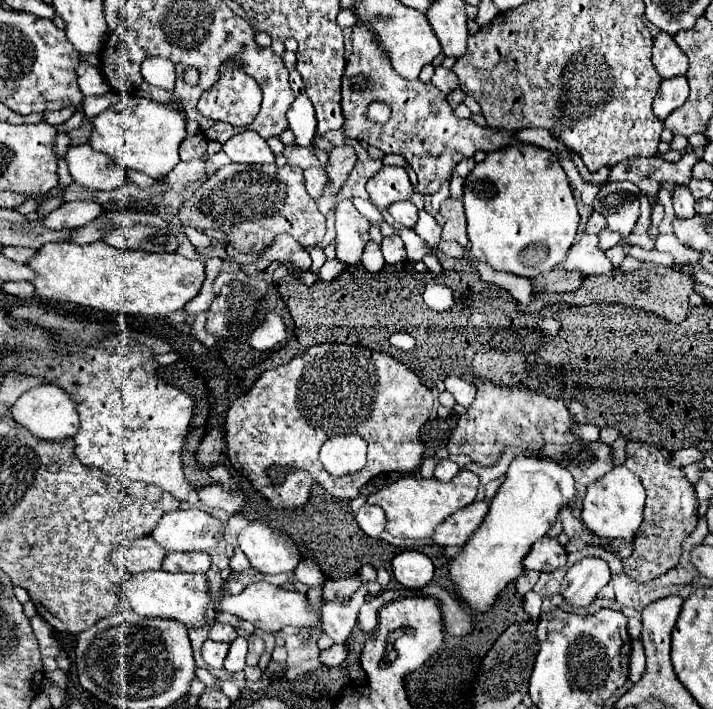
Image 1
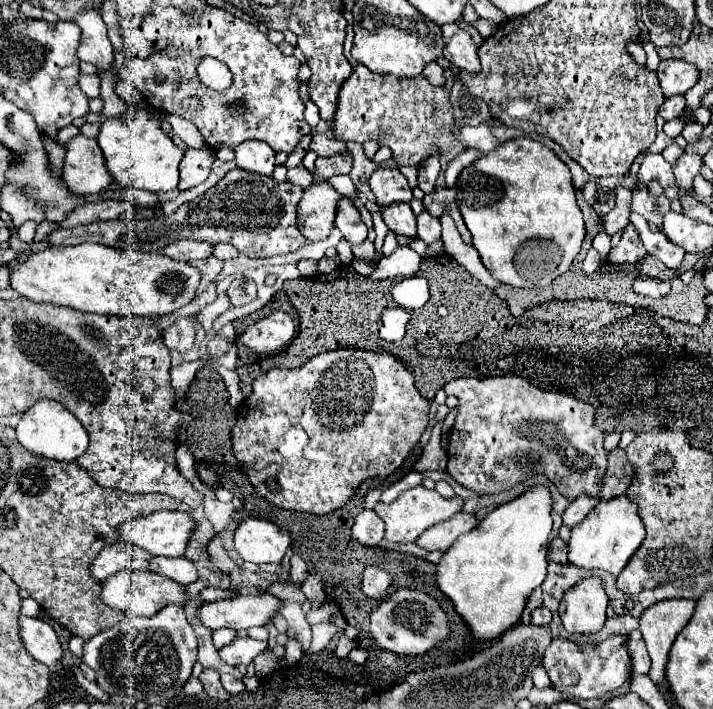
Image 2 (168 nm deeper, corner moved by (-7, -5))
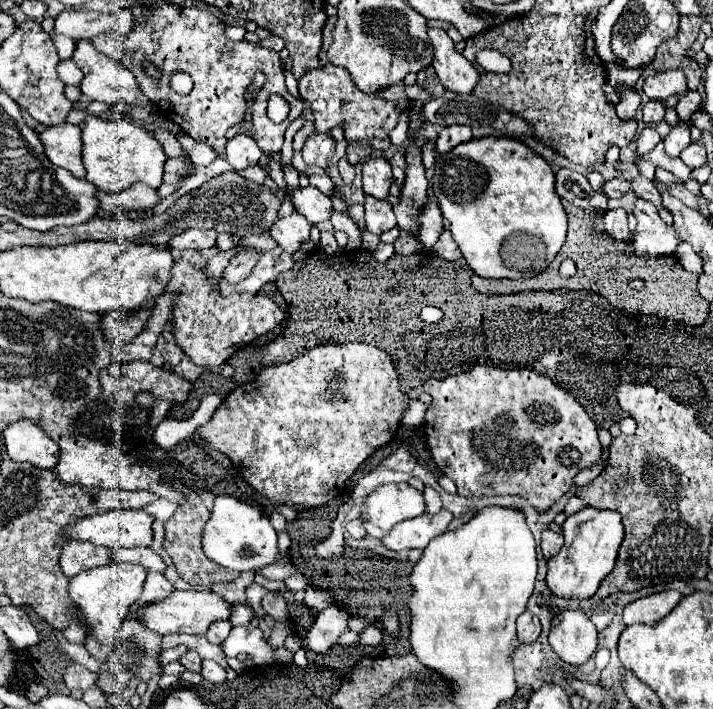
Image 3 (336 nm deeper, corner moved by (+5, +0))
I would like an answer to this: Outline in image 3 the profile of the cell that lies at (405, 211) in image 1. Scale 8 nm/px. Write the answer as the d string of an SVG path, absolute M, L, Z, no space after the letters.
M366 196L364 212L368 230L374 234L388 232L396 226L396 214L392 212L392 204L388 200L376 200L372 196Z

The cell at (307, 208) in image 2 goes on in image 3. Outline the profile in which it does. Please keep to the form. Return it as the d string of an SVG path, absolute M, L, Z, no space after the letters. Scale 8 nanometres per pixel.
M294 210L290 216L276 220L270 234L282 250L294 254L302 248L304 242L310 240L310 230L312 230L312 222L308 222L304 216L300 216L300 212Z

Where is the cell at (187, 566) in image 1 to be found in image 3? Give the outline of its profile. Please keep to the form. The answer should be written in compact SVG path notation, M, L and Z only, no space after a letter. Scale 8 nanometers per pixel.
M120 548L120 550L114 550L114 560L142 564L144 568L160 572L160 574L164 574L164 570L166 570L164 560L150 548Z

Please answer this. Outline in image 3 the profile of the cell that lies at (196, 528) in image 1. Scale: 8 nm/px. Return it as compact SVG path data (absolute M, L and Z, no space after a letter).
M110 510L106 514L86 516L84 520L74 522L68 530L72 540L88 540L110 548L136 548L136 546L148 548L152 544L152 524L154 516L148 514L146 510Z

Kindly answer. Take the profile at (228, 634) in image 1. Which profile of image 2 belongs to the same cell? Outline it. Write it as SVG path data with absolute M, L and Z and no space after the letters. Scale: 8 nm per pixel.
M218 629L212 637L214 637L214 645L216 645L216 649L222 649L222 647L226 647L228 643L234 641L236 631L232 631L232 629Z

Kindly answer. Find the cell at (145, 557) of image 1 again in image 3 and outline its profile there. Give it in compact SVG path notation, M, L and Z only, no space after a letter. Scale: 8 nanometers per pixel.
M70 540L64 544L64 554L60 556L60 568L68 578L76 576L82 570L90 570L94 566L106 566L112 562L112 550L80 540Z

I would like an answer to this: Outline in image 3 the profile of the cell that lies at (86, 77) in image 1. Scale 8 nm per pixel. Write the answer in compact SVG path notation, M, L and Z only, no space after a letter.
M62 60L58 64L58 76L68 86L80 86L80 82L82 82L82 72L72 60Z

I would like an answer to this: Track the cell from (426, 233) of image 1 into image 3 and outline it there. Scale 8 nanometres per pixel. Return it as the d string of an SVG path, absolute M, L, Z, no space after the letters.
M428 202L428 208L424 208L424 216L420 216L420 240L424 240L424 248L430 250L438 236L444 230L444 218L436 202Z

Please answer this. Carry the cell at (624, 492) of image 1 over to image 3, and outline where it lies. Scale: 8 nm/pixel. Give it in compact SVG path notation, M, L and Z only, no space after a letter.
M586 506L584 510L572 514L562 524L564 546L560 552L548 560L548 588L562 598L590 598L598 590L600 582L612 572L618 548L624 538L624 526L618 512L598 510Z

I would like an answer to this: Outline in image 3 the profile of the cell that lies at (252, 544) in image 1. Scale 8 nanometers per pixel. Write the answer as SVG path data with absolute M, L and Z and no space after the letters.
M232 496L216 498L210 520L204 526L202 546L210 560L214 560L230 570L236 570L236 572L256 570L266 564L272 564L272 562L276 562L276 558L280 554L278 546L276 546L276 532L270 524L268 516L262 514L254 506L238 502Z

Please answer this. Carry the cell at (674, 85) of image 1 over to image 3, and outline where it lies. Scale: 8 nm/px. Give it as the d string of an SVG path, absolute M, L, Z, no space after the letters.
M650 100L650 102L646 102L642 106L642 112L644 112L644 122L646 124L654 124L654 122L662 122L664 120L666 106L660 100Z

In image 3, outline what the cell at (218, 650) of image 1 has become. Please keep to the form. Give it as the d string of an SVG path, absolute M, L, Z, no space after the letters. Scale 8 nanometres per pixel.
M254 626L232 628L230 636L220 644L220 648L228 658L236 658L236 656L244 658L250 654L262 666L272 664L272 648L266 644L262 630Z

